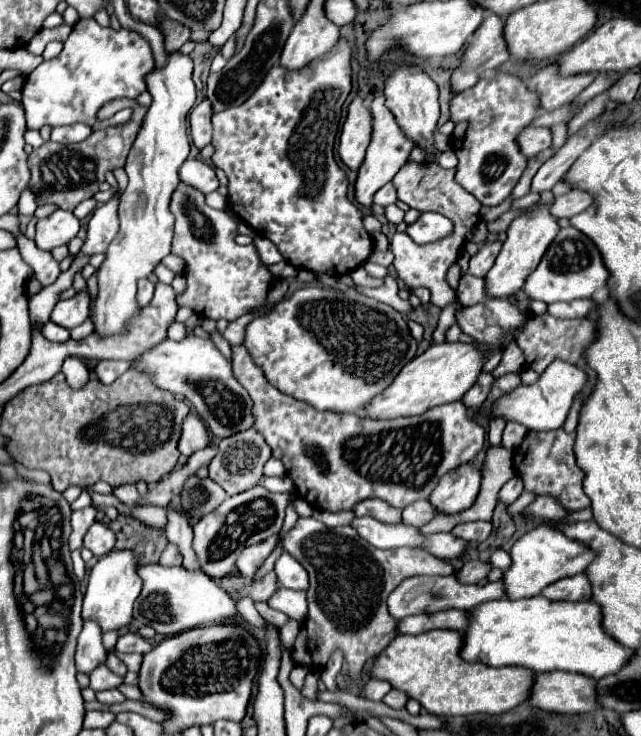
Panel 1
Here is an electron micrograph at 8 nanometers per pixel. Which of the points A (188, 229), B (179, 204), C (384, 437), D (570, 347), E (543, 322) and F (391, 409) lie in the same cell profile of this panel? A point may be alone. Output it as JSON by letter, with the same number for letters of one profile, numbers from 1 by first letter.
{"A":1,"B":1,"C":2,"D":3,"E":3,"F":4}

